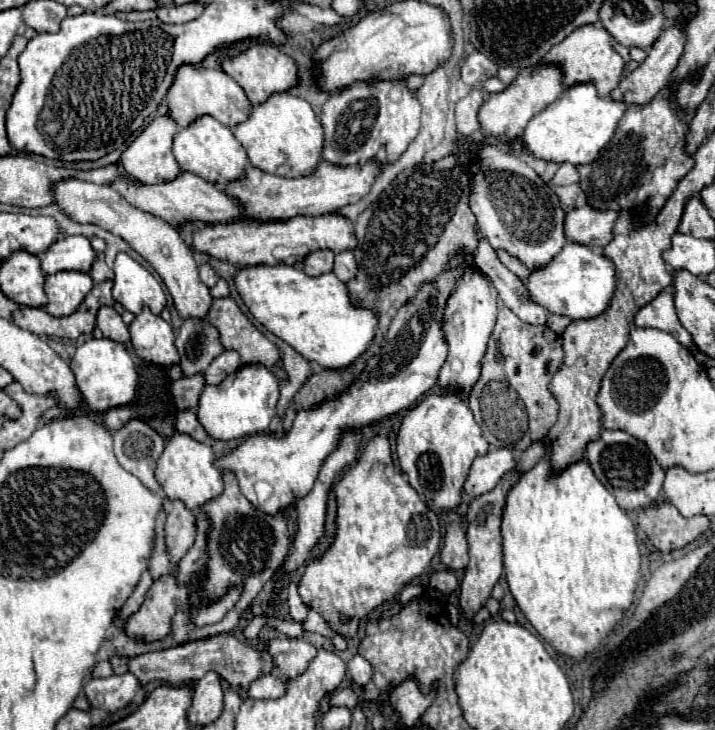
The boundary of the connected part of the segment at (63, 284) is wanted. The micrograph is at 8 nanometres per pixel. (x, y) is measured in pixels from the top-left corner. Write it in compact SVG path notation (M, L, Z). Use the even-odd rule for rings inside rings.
M56 272L52 276L46 276L46 312L56 318L70 316L82 304L92 286L94 282L86 272Z

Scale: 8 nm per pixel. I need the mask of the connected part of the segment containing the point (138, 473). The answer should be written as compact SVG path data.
M130 420L114 432L114 454L118 464L126 472L134 474L152 492L160 490L154 478L154 470L162 450L164 438L140 420Z

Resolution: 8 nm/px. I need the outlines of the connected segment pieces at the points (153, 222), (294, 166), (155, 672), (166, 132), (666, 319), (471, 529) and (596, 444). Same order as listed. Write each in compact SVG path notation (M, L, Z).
M72 178L72 180L60 180L60 184L54 184L52 192L54 192L54 202L66 216L72 216L72 220L76 220L78 224L96 224L124 238L138 254L142 254L164 280L168 292L172 294L178 316L182 320L188 320L188 318L202 320L208 316L208 308L212 306L210 290L200 282L198 266L192 258L192 250L184 244L182 236L178 234L176 228L172 228L172 224L164 222L158 216L152 216L148 212L134 208L132 204L126 202L126 198L122 198L110 186L98 186L92 182L82 182Z
M288 92L272 94L268 100L264 100L264 104L252 106L248 120L236 124L232 134L244 146L250 164L262 172L296 178L314 172L316 164L320 162L324 142L320 120L306 100L290 96Z
M218 634L212 638L172 646L172 648L166 648L160 652L142 654L142 656L130 658L128 668L140 680L142 686L148 684L150 680L162 680L170 686L188 686L188 684L194 684L196 680L200 680L206 672L214 670L220 674L222 680L226 680L236 690L248 688L264 672L262 670L262 650L244 640L238 640L232 634Z
M158 116L154 118L144 132L122 152L120 158L120 166L124 168L124 172L128 172L128 176L132 180L138 180L142 184L160 184L160 182L168 182L172 178L176 178L180 174L180 166L172 154L172 138L176 134L176 124L172 118L168 116Z
M664 290L650 304L640 308L638 314L634 316L634 324L640 326L640 328L658 328L658 330L670 332L680 344L694 346L692 344L692 336L678 322L678 316L676 316L676 310L674 310L672 292Z
M512 472L502 476L502 480L496 484L494 490L490 490L488 494L482 494L478 498L474 498L468 506L468 514L466 514L466 522L468 522L468 552L470 552L470 564L466 568L464 580L462 580L462 594L460 594L460 606L466 614L466 618L472 618L474 612L478 612L494 584L498 582L500 574L502 574L502 538L500 538L500 520L502 520L502 508L504 508L504 498L508 494L508 490L512 488L514 480L512 480Z
M602 430L602 434L586 446L586 460L590 462L598 480L614 494L622 510L636 510L650 506L664 482L664 470L646 448L644 442L620 430Z

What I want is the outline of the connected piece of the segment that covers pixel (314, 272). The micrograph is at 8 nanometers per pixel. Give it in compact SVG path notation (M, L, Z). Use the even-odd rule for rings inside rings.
M316 250L306 256L304 260L304 272L308 276L320 276L332 270L334 264L334 252L332 250Z

